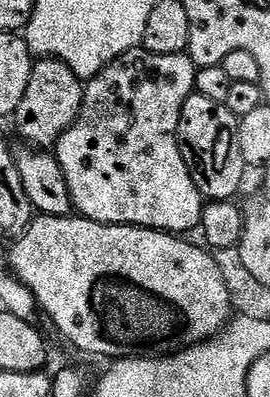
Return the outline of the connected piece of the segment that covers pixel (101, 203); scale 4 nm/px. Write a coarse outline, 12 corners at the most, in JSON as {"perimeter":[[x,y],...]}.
{"perimeter":[[138,47],[88,78],[55,146],[73,208],[188,234],[177,142],[188,52]]}

